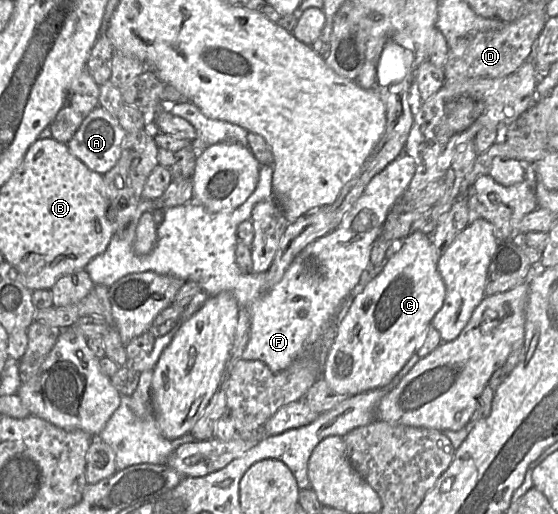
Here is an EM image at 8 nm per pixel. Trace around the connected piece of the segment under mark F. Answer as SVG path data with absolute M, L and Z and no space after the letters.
M403 153L383 171L376 174L367 184L362 195L343 217L340 225L331 233L308 244L293 260L281 280L270 290L264 292L263 273L245 273L236 263L235 250L238 242L237 228L245 220L250 220L254 206L263 200L273 198L273 167L261 165L258 184L254 192L239 207L227 212L210 212L199 203L188 203L164 210L164 220L157 228L157 244L153 251L139 256L134 251L137 228L145 212L156 209L155 201L142 198L133 219L122 235L113 236L105 252L86 265L84 270L95 285L110 287L124 276L134 273L153 272L169 275L184 282L197 283L209 297L222 292L231 293L239 307L249 309L251 314L250 338L243 352L245 360L258 360L265 363L273 372L288 368L300 355L323 339L323 330L333 325L333 316L359 282L364 270L370 266L371 249L381 233L384 222L393 206L407 189L416 170L415 161Z

